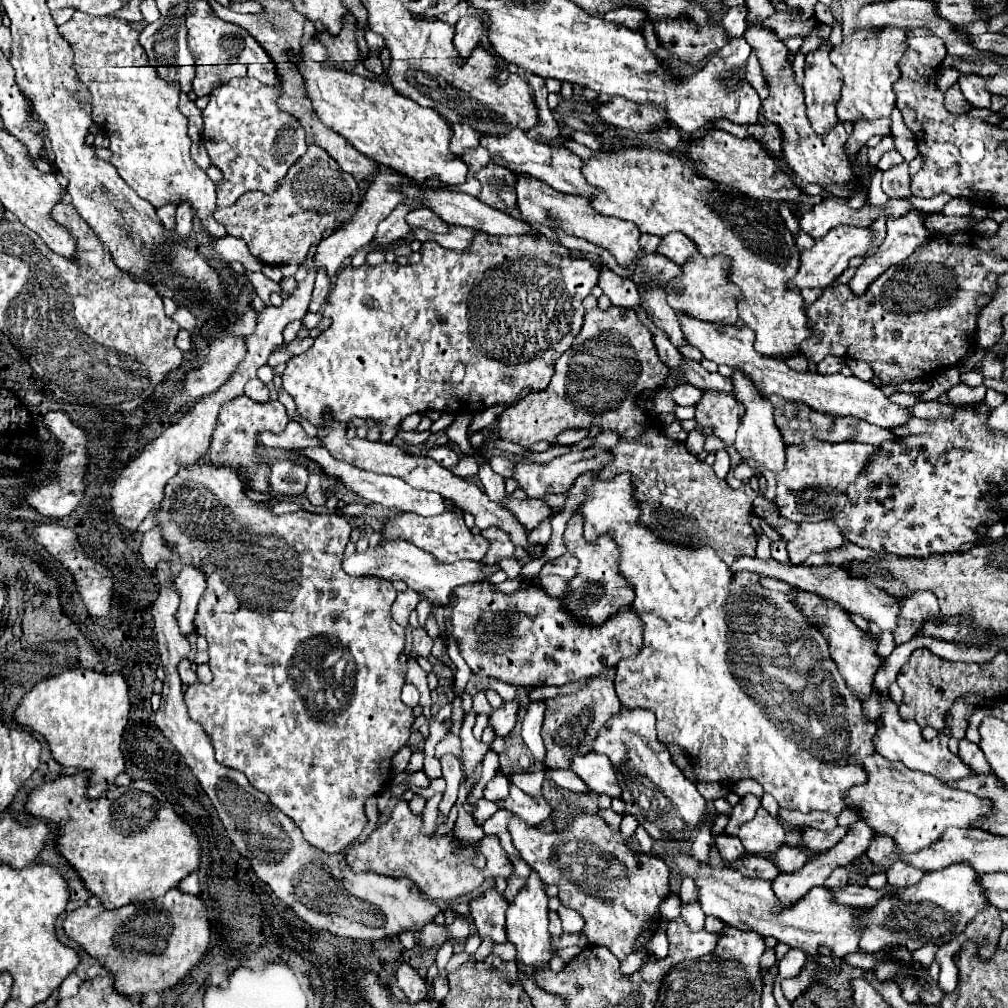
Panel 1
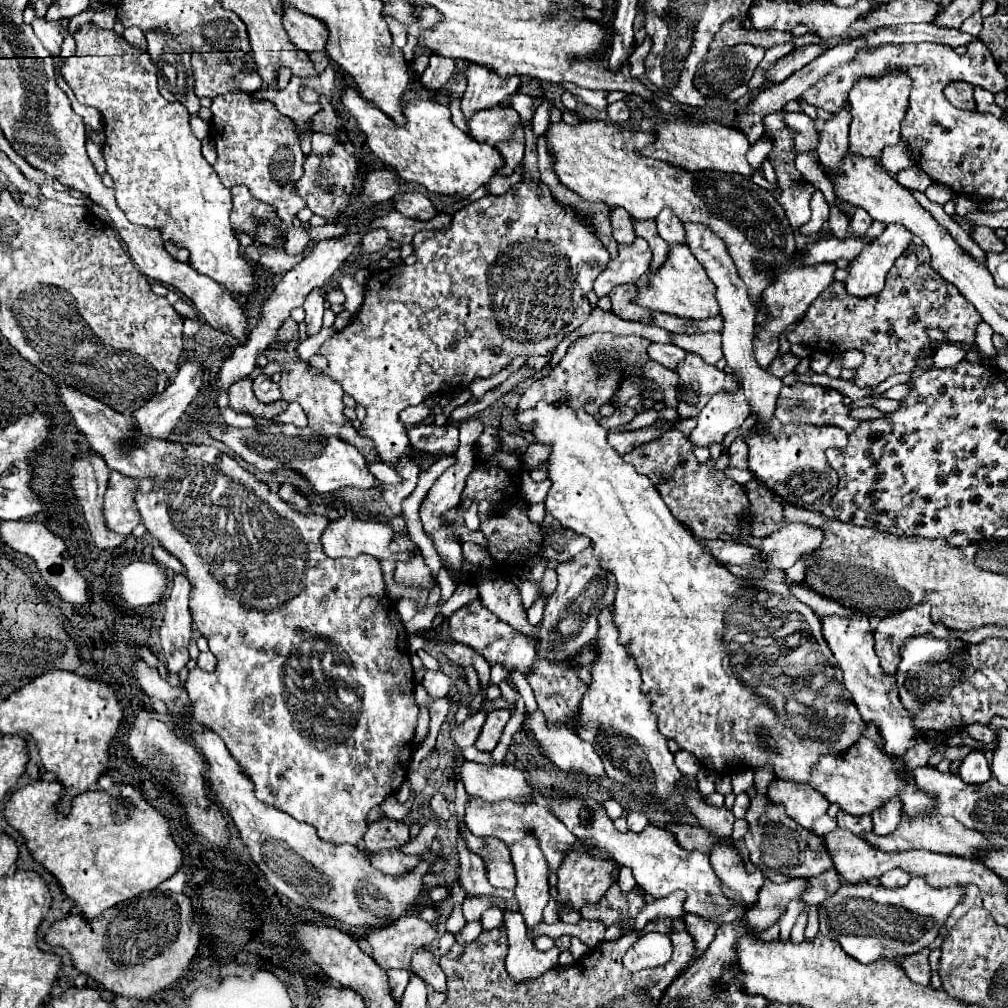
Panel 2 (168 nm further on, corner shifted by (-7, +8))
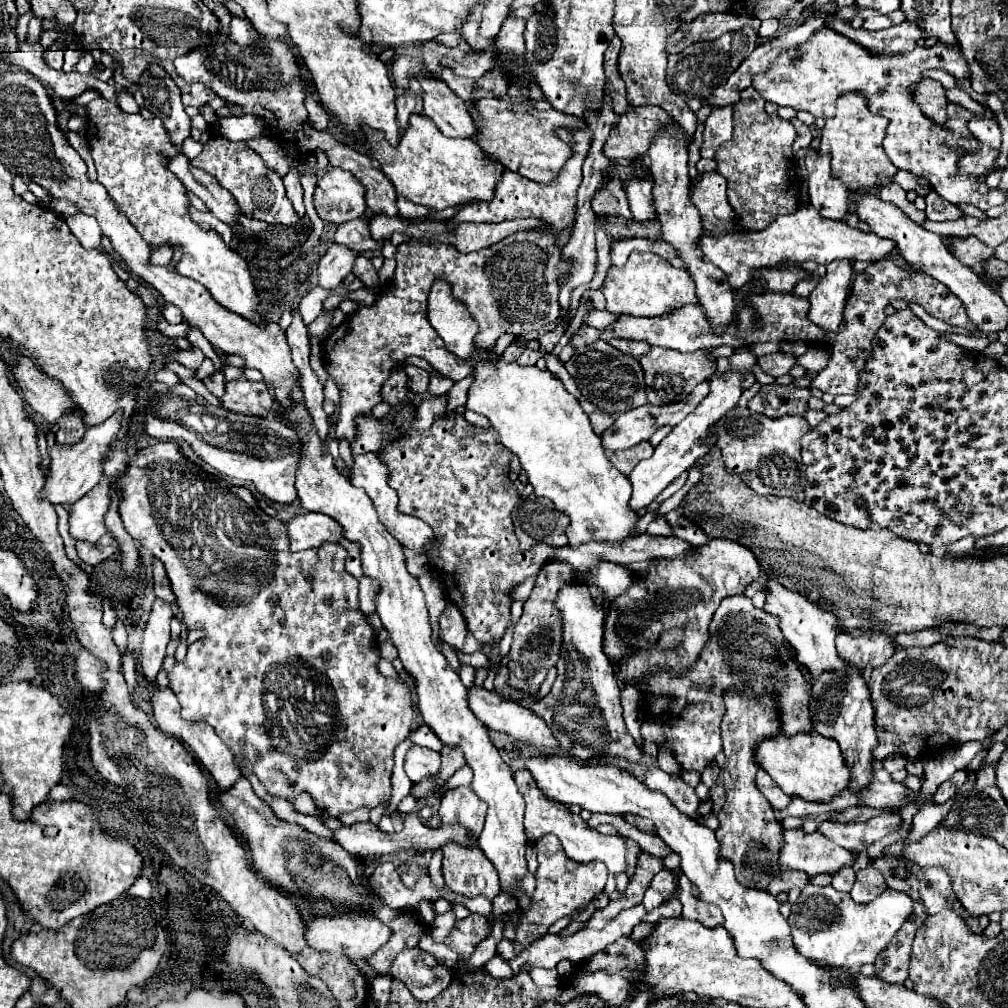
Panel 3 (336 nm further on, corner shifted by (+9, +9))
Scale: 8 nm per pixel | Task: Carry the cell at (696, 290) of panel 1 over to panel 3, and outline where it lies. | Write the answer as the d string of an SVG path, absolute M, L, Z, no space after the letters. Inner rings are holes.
M632 252L626 266L610 266L606 280L602 284L602 294L606 296L606 310L614 314L630 316L664 316L676 308L696 302L694 282L684 268L674 268L662 256L652 252Z

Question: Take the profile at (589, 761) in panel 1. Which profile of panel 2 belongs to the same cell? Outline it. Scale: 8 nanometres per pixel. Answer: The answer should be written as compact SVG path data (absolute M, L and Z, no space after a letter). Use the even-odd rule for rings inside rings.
M536 709L534 713L526 713L526 719L524 719L524 727L522 731L536 741L536 745L542 749L542 755L546 759L550 759L556 767L564 769L564 771L570 771L570 769L578 769L578 771L584 771L588 775L604 775L604 765L602 765L602 759L600 755L596 753L594 745L592 743L586 743L582 741L570 727L566 725L550 725L546 723L544 719L544 713L540 709Z

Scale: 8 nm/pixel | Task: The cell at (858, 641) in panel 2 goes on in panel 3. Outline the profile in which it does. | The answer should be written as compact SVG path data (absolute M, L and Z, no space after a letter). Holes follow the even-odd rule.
M768 580L768 590L770 590L770 598L764 604L764 610L768 610L770 614L776 614L780 618L782 632L784 632L786 640L792 644L792 648L796 650L798 660L814 676L822 676L824 672L830 672L830 670L846 672L850 668L850 664L844 658L840 658L838 650L836 650L836 636L842 632L838 618L832 612L826 612L820 606L812 604L806 596L792 592L792 590L776 584L774 580Z

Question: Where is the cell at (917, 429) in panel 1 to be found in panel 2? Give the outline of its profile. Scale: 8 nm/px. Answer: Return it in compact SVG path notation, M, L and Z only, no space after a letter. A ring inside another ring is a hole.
M858 407L858 409L852 409L850 415L854 415L856 419L878 419L884 413L878 411L878 409L874 409L874 407Z

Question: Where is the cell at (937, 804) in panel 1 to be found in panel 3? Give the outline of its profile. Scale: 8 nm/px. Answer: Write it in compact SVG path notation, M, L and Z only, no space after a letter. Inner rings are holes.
M818 732L812 734L796 734L764 740L758 746L756 760L760 766L772 776L772 780L784 790L788 796L798 796L806 802L830 802L842 790L848 788L852 772L844 762L840 746L832 738L824 738Z

